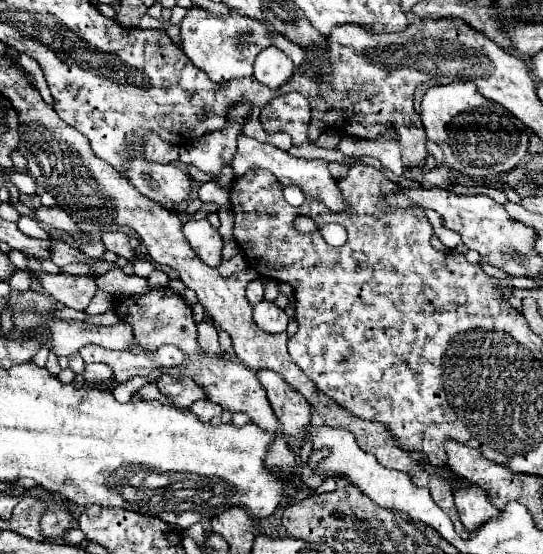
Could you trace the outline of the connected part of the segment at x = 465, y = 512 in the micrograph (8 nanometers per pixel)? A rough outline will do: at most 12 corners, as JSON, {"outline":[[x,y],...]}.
{"outline":[[474,484],[456,490],[454,502],[468,534],[500,512]]}

